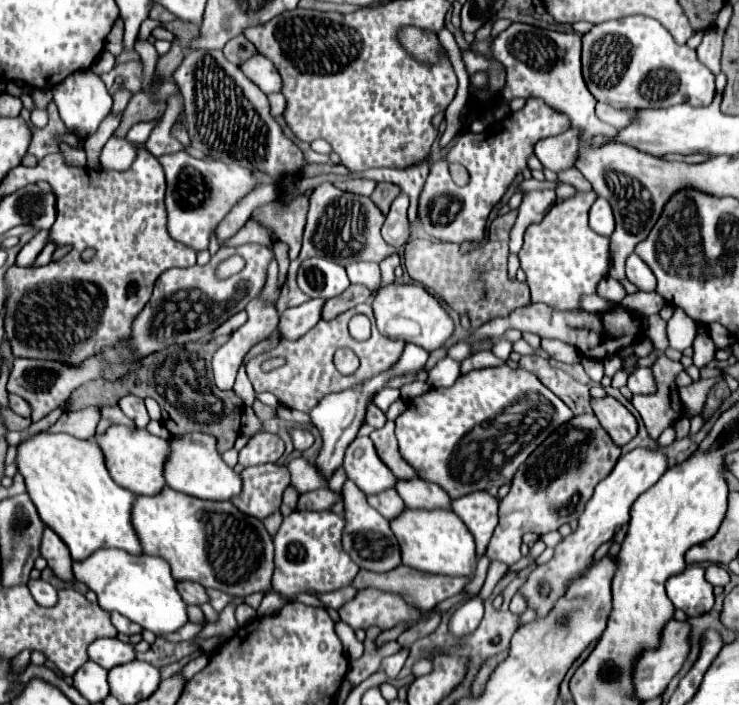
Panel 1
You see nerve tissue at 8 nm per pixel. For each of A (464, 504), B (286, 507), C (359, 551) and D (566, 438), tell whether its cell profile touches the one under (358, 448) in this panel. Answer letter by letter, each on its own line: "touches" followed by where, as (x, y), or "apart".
A: apart
B: apart
C: touches (357, 487)
D: apart

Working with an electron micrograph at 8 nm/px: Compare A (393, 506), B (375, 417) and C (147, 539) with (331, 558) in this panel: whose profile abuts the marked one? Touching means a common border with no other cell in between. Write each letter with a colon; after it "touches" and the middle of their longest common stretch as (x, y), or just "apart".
A: apart
B: apart
C: touches (273, 562)

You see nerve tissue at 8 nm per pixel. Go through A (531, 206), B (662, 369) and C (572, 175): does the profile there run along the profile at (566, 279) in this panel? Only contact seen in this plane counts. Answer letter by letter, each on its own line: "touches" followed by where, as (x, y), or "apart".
A: touches (532, 224)
B: apart
C: touches (584, 191)

